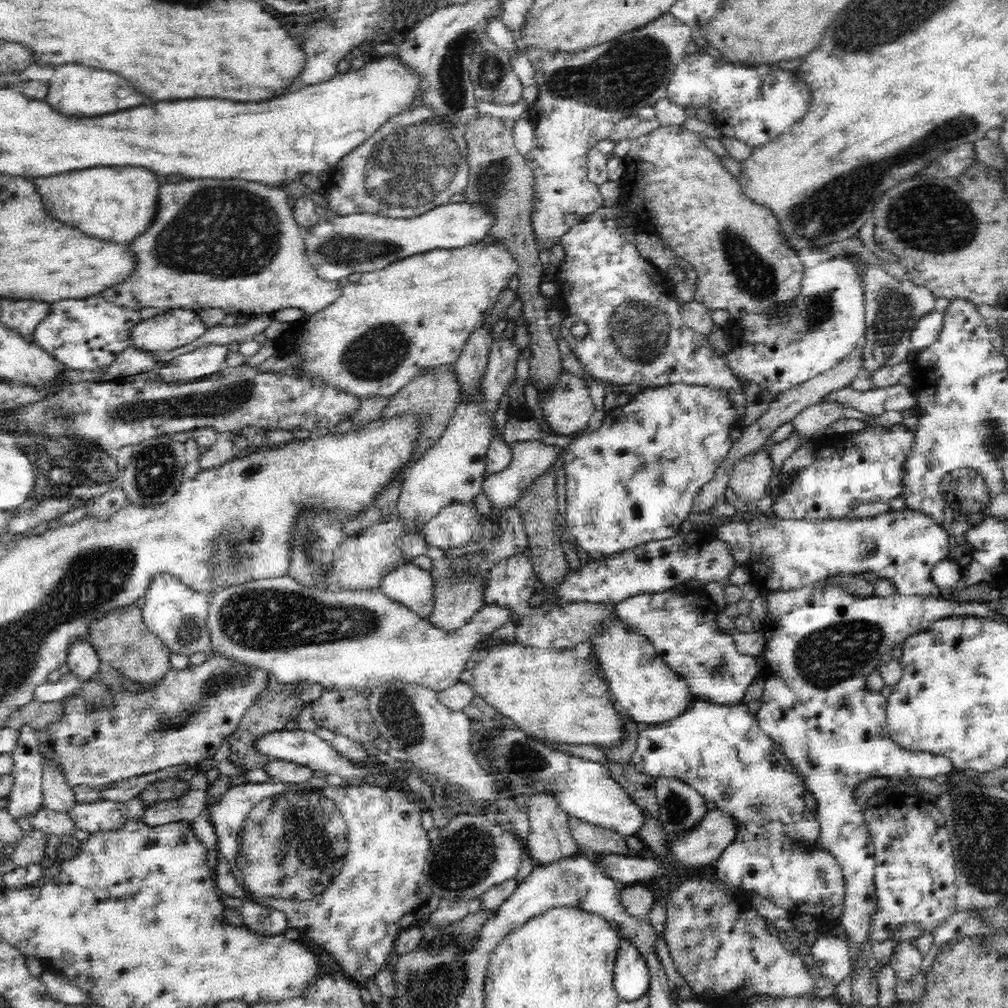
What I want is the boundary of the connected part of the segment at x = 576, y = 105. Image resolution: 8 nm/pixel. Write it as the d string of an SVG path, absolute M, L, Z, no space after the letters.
M669 12L660 19L633 32L626 32L610 43L598 44L580 52L548 52L537 48L526 48L526 58L535 70L538 94L532 107L534 121L534 148L525 154L526 164L534 171L536 184L533 195L531 228L538 238L537 248L549 249L559 244L570 228L581 223L585 216L602 208L602 196L598 185L590 182L588 172L588 150L600 140L610 138L614 125L622 118L634 116L640 108L653 107L658 100L666 98L667 86L676 67L686 55L686 45L697 32L697 26L686 27Z

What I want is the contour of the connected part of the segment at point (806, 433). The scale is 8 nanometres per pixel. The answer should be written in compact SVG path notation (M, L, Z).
M820 402L804 408L792 420L793 432L806 441L819 432L824 434L826 428L836 422L836 420L843 418L842 411L844 404L840 402Z

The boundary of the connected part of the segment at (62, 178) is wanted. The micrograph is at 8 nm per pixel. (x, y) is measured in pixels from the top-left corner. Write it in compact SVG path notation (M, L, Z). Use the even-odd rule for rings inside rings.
M130 165L97 166L78 172L34 177L33 183L44 200L46 210L52 212L52 218L100 240L130 244L134 238L144 234L156 218L160 182L158 176L146 168Z

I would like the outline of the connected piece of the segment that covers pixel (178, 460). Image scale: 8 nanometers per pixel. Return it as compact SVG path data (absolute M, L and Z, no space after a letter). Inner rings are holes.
M162 434L132 446L132 456L120 475L120 487L129 503L158 504L169 499L178 488L188 460L185 444L175 442L173 437Z

